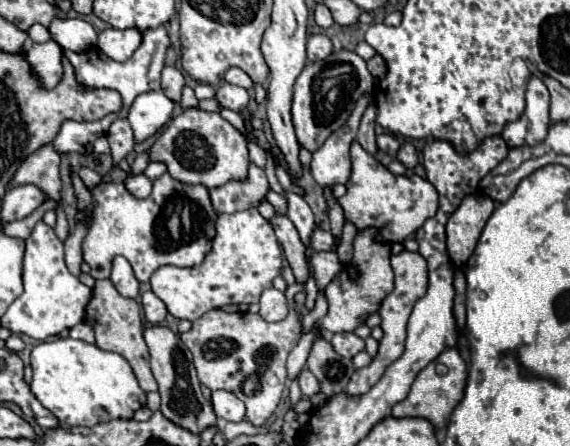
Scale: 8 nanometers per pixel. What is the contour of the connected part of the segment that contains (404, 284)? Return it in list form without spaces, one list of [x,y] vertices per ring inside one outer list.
[[[402,251],[398,255],[392,255],[392,269],[394,269],[394,277],[396,277],[396,285],[394,291],[390,295],[386,295],[380,301],[380,309],[378,315],[382,319],[380,327],[384,331],[382,339],[380,339],[380,347],[378,353],[372,357],[372,363],[356,369],[354,375],[350,377],[350,383],[346,387],[346,393],[350,395],[362,395],[366,391],[372,389],[372,385],[378,383],[378,379],[382,377],[382,373],[386,371],[386,367],[390,363],[394,363],[402,353],[404,353],[404,341],[406,341],[406,323],[410,317],[410,311],[414,307],[414,303],[424,297],[426,293],[426,285],[428,285],[428,267],[426,267],[426,259],[420,253],[410,253],[410,251]]]

